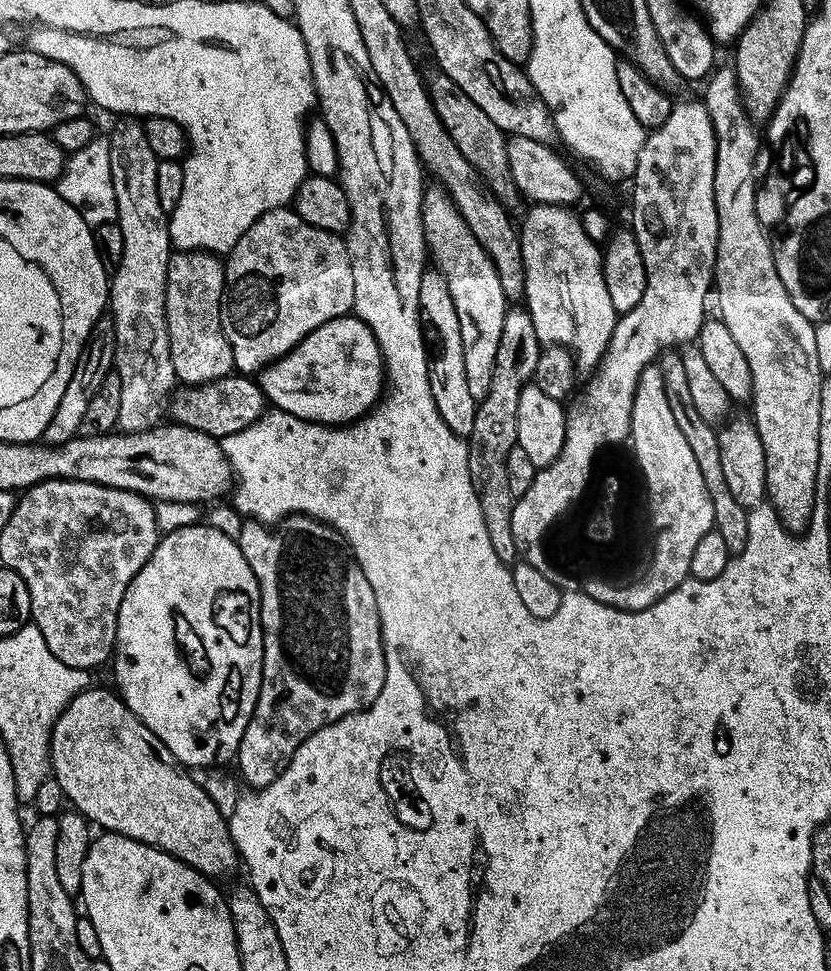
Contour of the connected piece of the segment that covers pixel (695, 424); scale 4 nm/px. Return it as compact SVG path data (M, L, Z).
M669 350L660 356L658 367L663 374L663 386L666 390L666 400L669 403L670 414L674 417L675 426L682 432L683 440L694 453L694 460L702 473L702 480L706 485L707 493L710 494L711 505L714 506L713 529L725 539L729 555L737 555L744 552L746 542L749 541L749 511L738 505L726 485L723 477L720 437L717 429L706 422L695 409L695 403L691 397L686 369L679 351Z

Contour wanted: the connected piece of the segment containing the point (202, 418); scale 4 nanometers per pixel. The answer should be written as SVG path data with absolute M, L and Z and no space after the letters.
M231 374L196 387L180 386L170 397L170 416L172 412L171 419L175 423L217 438L246 430L246 426L260 419L265 411L264 391L248 374Z

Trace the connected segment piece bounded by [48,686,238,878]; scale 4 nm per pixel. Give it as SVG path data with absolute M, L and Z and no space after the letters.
M89 686L84 692L79 692L79 694L68 703L66 710L62 710L62 714L54 726L52 737L50 738L48 757L52 760L52 767L50 769L51 775L58 782L58 786L62 786L65 801L67 801L75 811L81 812L95 827L97 824L100 830L104 832L117 832L126 838L134 838L138 842L154 846L158 850L162 850L174 858L178 858L183 864L190 865L194 870L198 870L203 876L209 878L230 875L231 872L235 870L236 864L238 868L238 853L232 841L230 830L228 829L227 819L218 814L218 808L214 806L214 802L210 802L210 798L206 798L206 792L198 786L198 782L194 782L192 775L185 771L181 765L169 759L164 751L164 743L162 743L160 739L158 739L158 737L127 708L115 691L107 692L104 688Z

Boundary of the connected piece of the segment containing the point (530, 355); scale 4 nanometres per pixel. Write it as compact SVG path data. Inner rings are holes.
M509 307L506 318L502 322L502 339L498 341L498 354L494 358L494 378L490 378L490 390L486 390L486 398L479 400L474 414L474 430L466 438L468 441L468 465L470 466L470 482L474 482L474 494L478 498L478 506L482 506L482 519L486 522L486 534L490 534L490 546L494 546L494 554L503 564L512 566L518 560L514 533L510 531L510 518L514 498L510 494L506 475L506 457L516 447L518 434L518 398L522 398L522 390L533 383L538 366L542 345L538 334L534 334L534 322L530 318L527 307Z

